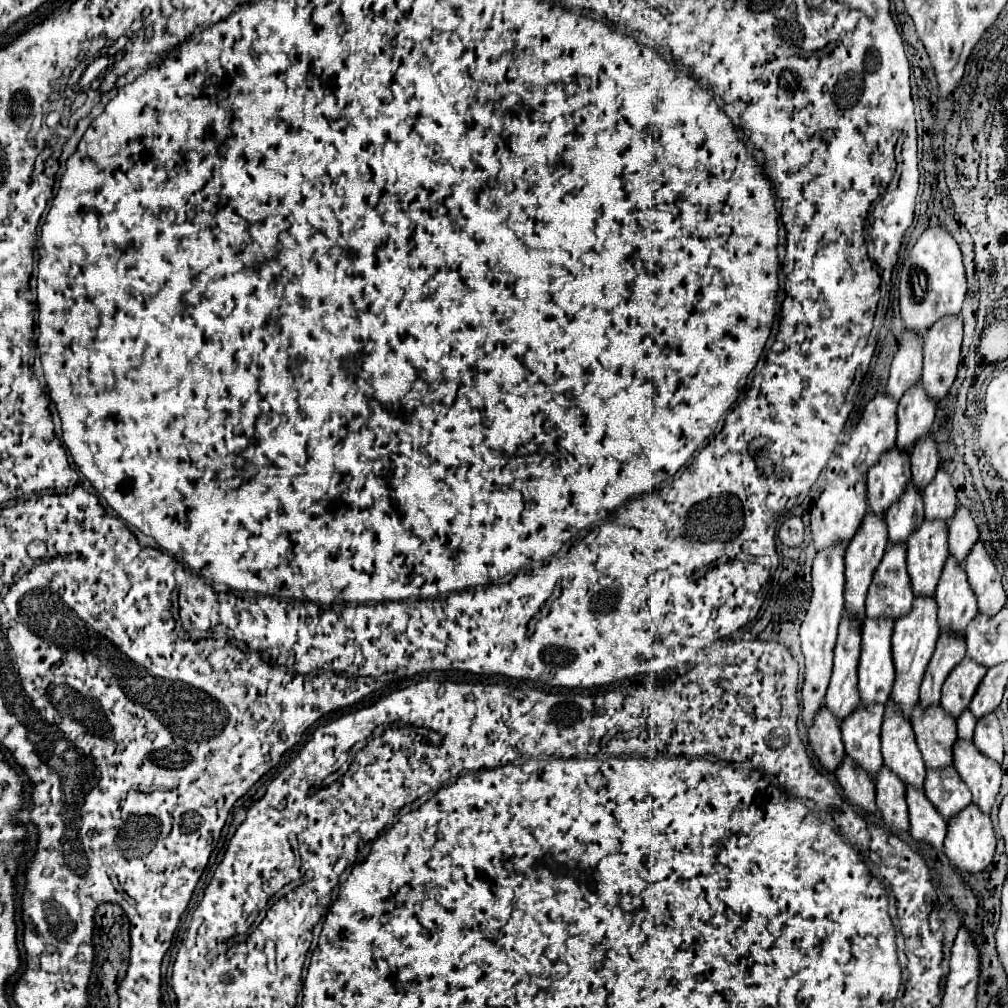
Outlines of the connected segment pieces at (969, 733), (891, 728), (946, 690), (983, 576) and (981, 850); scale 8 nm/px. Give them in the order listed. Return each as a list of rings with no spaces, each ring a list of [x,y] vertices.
[[[965,711],[965,715],[957,721],[959,737],[961,739],[971,739],[973,737],[973,731],[975,731],[975,723],[977,723],[977,719],[973,719],[973,715],[969,711]]]
[[[885,713],[881,729],[881,753],[885,767],[891,769],[905,785],[923,789],[925,765],[915,743],[915,731],[907,719]]]
[[[965,657],[947,677],[943,683],[943,695],[941,695],[941,707],[947,715],[953,719],[959,719],[965,709],[969,709],[969,703],[983,681],[987,673],[987,667],[981,667],[979,663],[973,663],[969,657]]]
[[[981,541],[975,543],[973,551],[965,559],[965,573],[969,577],[969,585],[977,597],[979,613],[983,615],[997,615],[1007,601],[1005,589],[1001,585],[1001,577],[987,555]]]
[[[971,803],[953,823],[945,837],[947,859],[963,873],[979,873],[991,865],[995,855],[995,833],[989,815]]]

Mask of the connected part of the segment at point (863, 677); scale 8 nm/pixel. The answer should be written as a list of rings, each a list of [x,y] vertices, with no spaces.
[[[865,619],[863,625],[863,643],[861,643],[861,659],[859,659],[859,697],[861,705],[885,705],[889,701],[889,687],[893,685],[893,659],[891,659],[891,623],[873,623]]]

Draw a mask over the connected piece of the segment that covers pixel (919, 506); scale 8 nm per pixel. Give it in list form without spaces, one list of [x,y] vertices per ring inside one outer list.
[[[909,485],[909,491],[905,493],[905,499],[885,515],[887,527],[889,527],[889,541],[891,543],[907,543],[909,535],[919,529],[923,523],[923,499],[913,487]]]

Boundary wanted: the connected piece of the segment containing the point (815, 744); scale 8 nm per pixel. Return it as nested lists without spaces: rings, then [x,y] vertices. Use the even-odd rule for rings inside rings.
[[[823,707],[809,731],[809,745],[813,755],[819,759],[825,771],[835,773],[837,767],[843,763],[845,747],[841,741],[841,731],[837,719],[829,715],[829,711]]]

